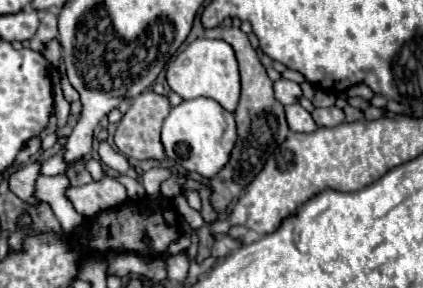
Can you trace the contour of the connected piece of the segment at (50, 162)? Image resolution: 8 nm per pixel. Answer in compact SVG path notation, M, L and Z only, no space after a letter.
M58 137L58 143L60 143L60 151L40 163L40 175L50 175L50 177L54 177L54 175L66 173L66 163L64 163L66 137Z

